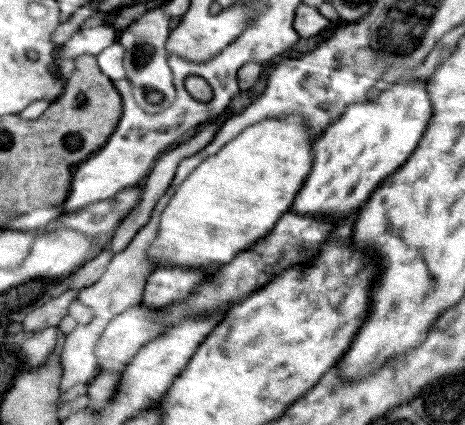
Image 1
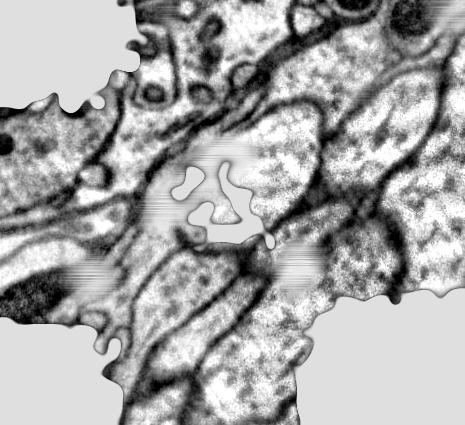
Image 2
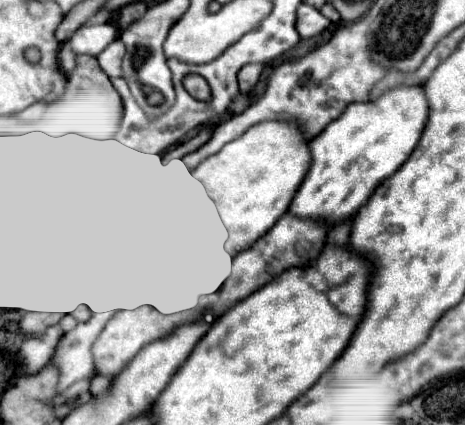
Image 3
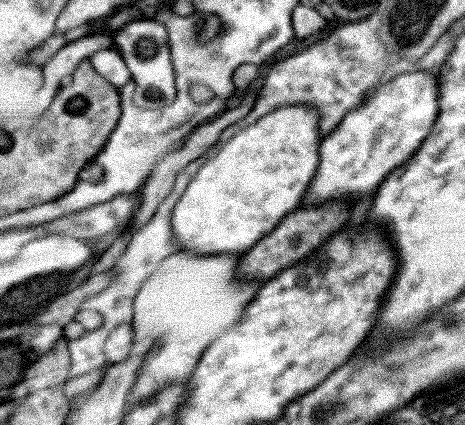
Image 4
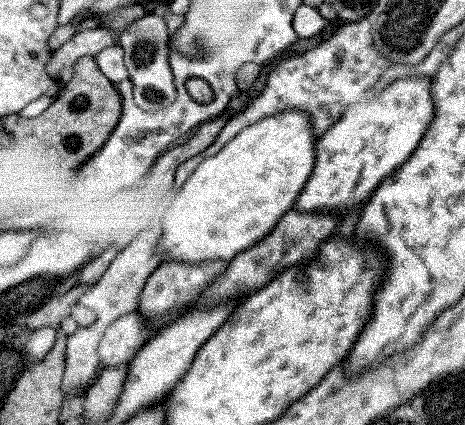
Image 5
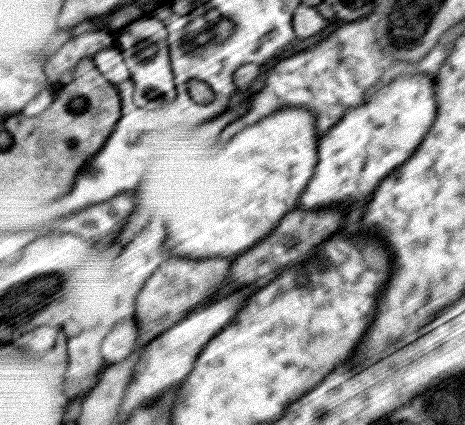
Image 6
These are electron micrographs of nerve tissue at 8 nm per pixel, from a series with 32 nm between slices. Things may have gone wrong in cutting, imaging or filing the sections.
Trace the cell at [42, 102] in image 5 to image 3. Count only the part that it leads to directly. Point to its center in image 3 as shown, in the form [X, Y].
[32, 114]

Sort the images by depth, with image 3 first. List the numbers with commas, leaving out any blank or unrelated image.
3, 1, 5, 6, 4, 2

